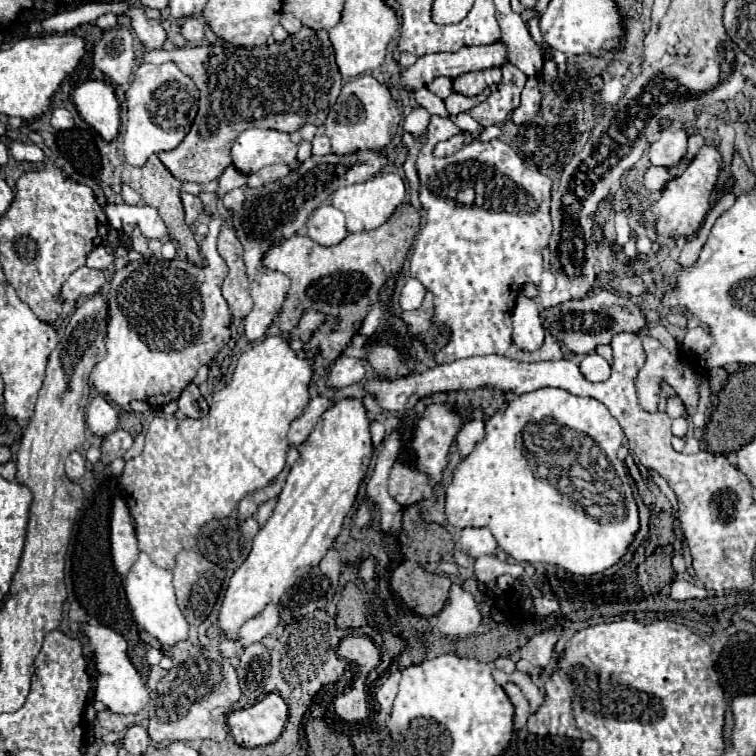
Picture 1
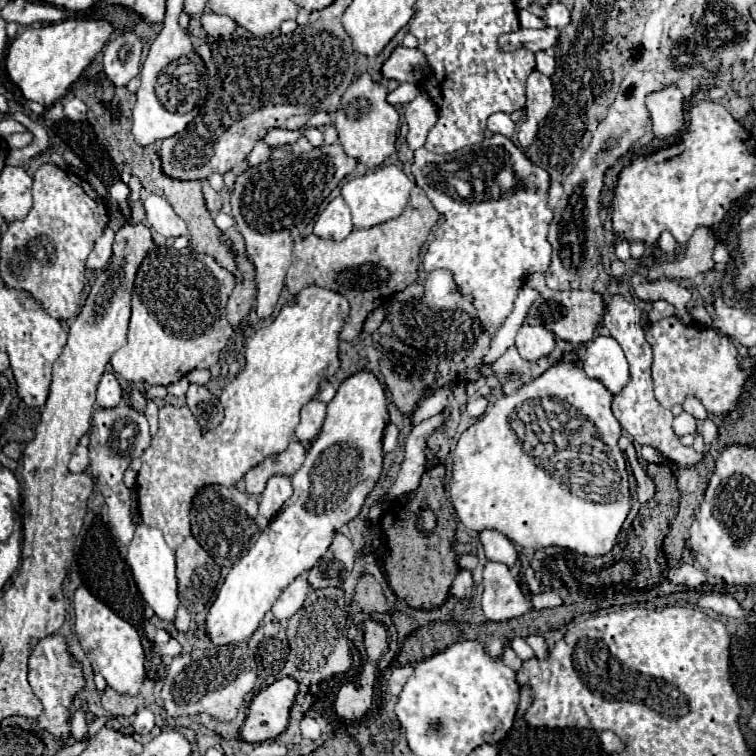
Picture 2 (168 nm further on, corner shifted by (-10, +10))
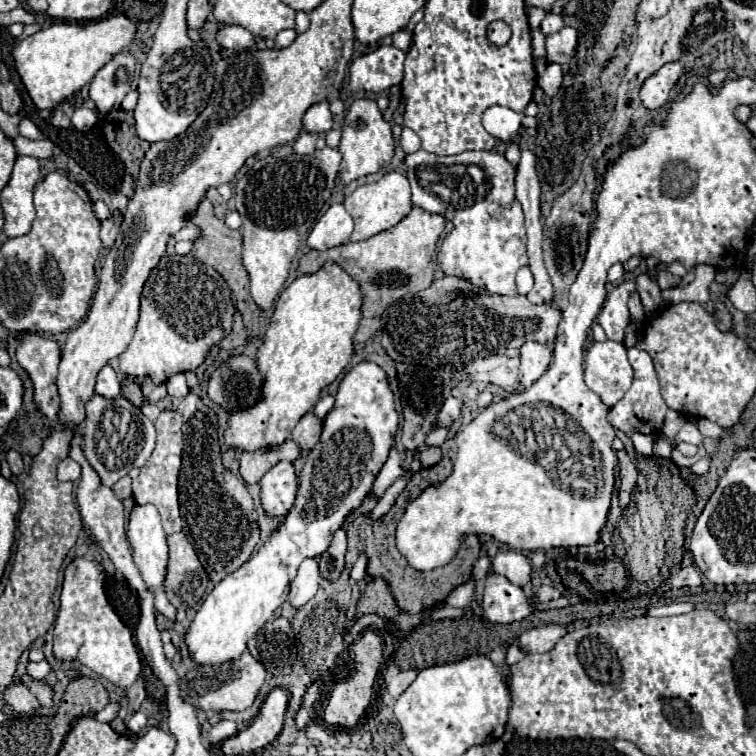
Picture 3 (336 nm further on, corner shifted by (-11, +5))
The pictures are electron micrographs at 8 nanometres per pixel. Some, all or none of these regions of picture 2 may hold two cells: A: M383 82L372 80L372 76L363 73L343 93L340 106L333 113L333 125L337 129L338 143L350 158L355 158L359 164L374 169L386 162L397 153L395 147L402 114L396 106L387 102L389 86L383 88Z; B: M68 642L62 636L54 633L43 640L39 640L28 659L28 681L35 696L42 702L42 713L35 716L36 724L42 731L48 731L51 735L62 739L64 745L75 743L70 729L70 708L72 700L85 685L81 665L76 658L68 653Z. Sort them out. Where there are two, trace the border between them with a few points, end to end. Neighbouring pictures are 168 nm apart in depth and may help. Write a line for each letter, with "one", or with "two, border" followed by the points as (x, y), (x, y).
A: one
B: one

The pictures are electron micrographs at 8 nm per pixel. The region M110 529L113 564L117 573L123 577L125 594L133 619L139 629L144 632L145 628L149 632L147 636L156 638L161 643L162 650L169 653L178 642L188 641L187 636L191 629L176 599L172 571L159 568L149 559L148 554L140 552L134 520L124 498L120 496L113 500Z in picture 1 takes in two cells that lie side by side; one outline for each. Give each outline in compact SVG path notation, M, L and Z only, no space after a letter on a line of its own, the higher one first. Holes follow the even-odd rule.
M115 497L112 504L111 520L111 554L117 573L125 578L138 559L140 550L135 533L134 520L130 515L124 498Z
M140 552L138 559L130 569L129 575L123 578L126 598L133 619L139 629L147 630L147 636L156 638L162 650L169 653L178 642L188 641L189 630L191 629L186 615L179 608L175 587L173 587L172 571L159 568L149 559L148 554Z

